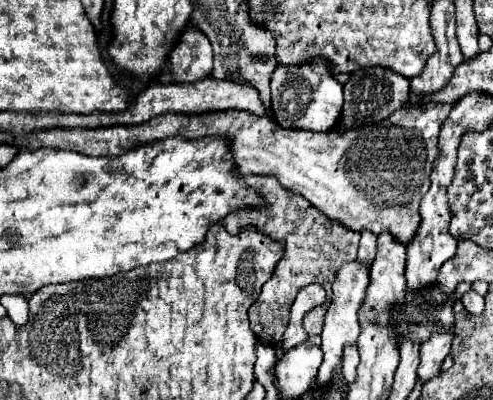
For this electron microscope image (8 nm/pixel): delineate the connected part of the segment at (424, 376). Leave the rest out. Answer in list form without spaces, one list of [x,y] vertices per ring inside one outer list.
[[[433,330],[431,338],[427,342],[423,342],[421,364],[417,368],[417,376],[421,378],[421,382],[427,382],[441,372],[441,362],[451,350],[451,338],[453,336],[455,336],[453,330],[445,330],[445,332]]]

